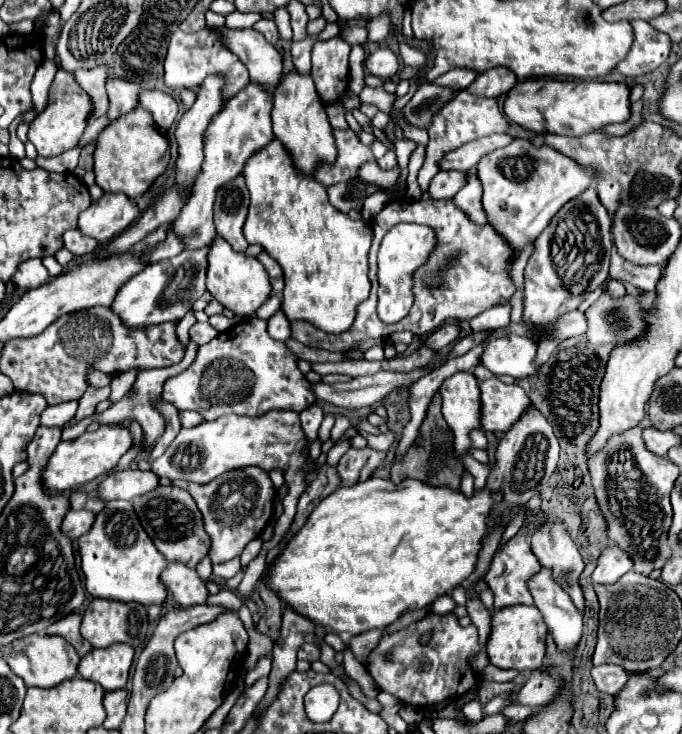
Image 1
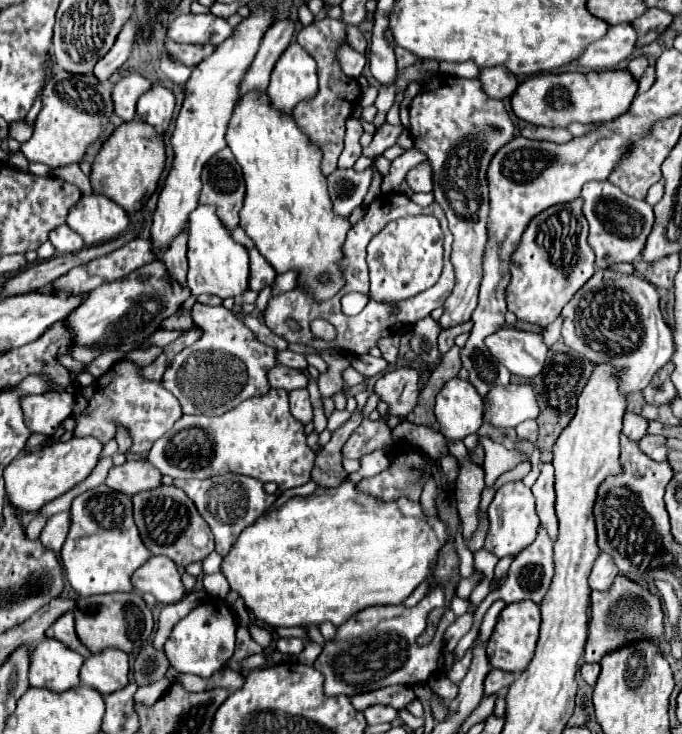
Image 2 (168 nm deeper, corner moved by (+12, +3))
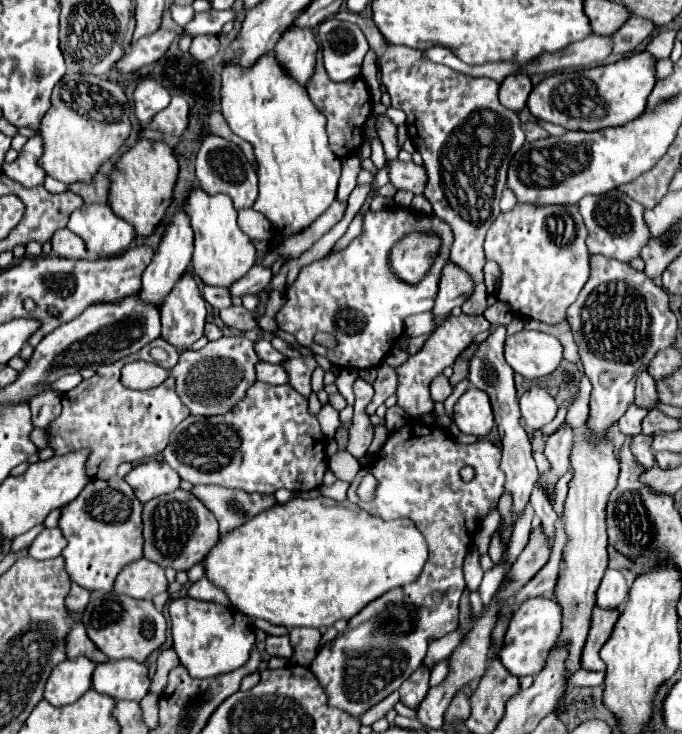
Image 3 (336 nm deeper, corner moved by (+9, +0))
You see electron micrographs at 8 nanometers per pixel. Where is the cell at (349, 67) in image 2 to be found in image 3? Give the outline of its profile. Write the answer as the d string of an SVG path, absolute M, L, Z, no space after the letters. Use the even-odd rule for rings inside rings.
M329 18L317 28L323 46L323 66L331 80L343 82L361 74L361 62L369 44L357 24Z

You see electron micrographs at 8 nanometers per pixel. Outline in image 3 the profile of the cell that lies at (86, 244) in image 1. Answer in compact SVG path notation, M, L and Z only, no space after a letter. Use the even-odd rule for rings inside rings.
M61 228L59 232L55 232L51 244L53 244L53 252L57 256L87 258L87 248L85 248L83 240L77 234L73 234L69 228Z

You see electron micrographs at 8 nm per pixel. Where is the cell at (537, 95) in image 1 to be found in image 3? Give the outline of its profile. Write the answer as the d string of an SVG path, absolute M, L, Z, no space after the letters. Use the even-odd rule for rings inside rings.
M639 52L629 58L621 58L613 64L603 64L595 68L583 70L567 70L555 76L541 80L529 100L527 106L531 114L539 120L559 124L565 130L601 130L609 126L621 126L635 118L639 118L645 110L647 96L651 94L657 76L655 76L653 54Z

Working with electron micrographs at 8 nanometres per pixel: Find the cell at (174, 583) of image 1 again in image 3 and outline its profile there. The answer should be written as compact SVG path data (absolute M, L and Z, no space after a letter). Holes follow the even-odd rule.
M139 558L127 564L123 572L119 572L113 586L115 594L125 594L131 598L153 598L155 594L161 594L165 590L165 570L147 558Z

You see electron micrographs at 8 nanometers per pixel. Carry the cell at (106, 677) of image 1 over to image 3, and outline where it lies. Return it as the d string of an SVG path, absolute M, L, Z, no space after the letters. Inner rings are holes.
M135 660L99 664L93 672L93 688L115 700L139 702L149 692L147 666Z

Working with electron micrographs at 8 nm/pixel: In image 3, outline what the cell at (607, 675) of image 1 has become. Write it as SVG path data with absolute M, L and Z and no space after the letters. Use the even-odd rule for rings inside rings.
M577 670L571 674L569 682L573 686L599 686L605 680L605 672L589 672L589 670Z

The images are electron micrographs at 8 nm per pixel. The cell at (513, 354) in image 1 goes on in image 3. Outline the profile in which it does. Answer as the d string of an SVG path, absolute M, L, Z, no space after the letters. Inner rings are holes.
M521 330L505 342L507 364L525 378L541 378L551 374L563 360L561 342L539 330Z

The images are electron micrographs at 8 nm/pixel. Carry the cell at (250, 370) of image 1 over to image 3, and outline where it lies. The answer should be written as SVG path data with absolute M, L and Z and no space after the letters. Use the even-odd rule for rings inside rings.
M223 336L221 340L215 342L207 342L207 346L203 346L197 352L181 352L179 364L171 370L173 378L177 380L177 394L181 398L181 402L189 408L191 414L195 416L215 416L215 414L225 414L229 412L247 392L247 388L255 382L255 364L259 362L255 350L253 350L253 342L245 336Z

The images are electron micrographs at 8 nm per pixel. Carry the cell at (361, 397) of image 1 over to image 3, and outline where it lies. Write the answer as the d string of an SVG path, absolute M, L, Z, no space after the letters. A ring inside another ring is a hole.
M259 362L255 366L257 372L257 380L265 382L265 384L287 384L287 372L281 364L267 364L267 362Z

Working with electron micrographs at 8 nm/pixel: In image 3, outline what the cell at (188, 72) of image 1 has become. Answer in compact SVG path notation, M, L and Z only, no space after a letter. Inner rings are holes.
M205 34L205 36L195 36L193 44L191 44L191 56L195 56L195 60L203 62L213 58L219 52L219 38L213 34Z

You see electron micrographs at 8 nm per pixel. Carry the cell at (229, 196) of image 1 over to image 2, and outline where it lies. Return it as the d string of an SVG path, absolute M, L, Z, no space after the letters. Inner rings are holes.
M228 147L218 151L204 165L202 185L200 203L216 207L222 225L228 231L234 231L238 225L238 211L244 201L244 179L242 169Z

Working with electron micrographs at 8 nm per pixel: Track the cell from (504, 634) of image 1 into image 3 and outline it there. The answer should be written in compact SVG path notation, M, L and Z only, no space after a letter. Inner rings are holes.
M537 596L537 598L525 600L509 622L509 628L505 634L505 646L501 650L501 662L511 674L519 678L529 674L531 676L539 674L545 668L551 648L557 644L559 632L561 632L561 606L557 604L555 598Z

